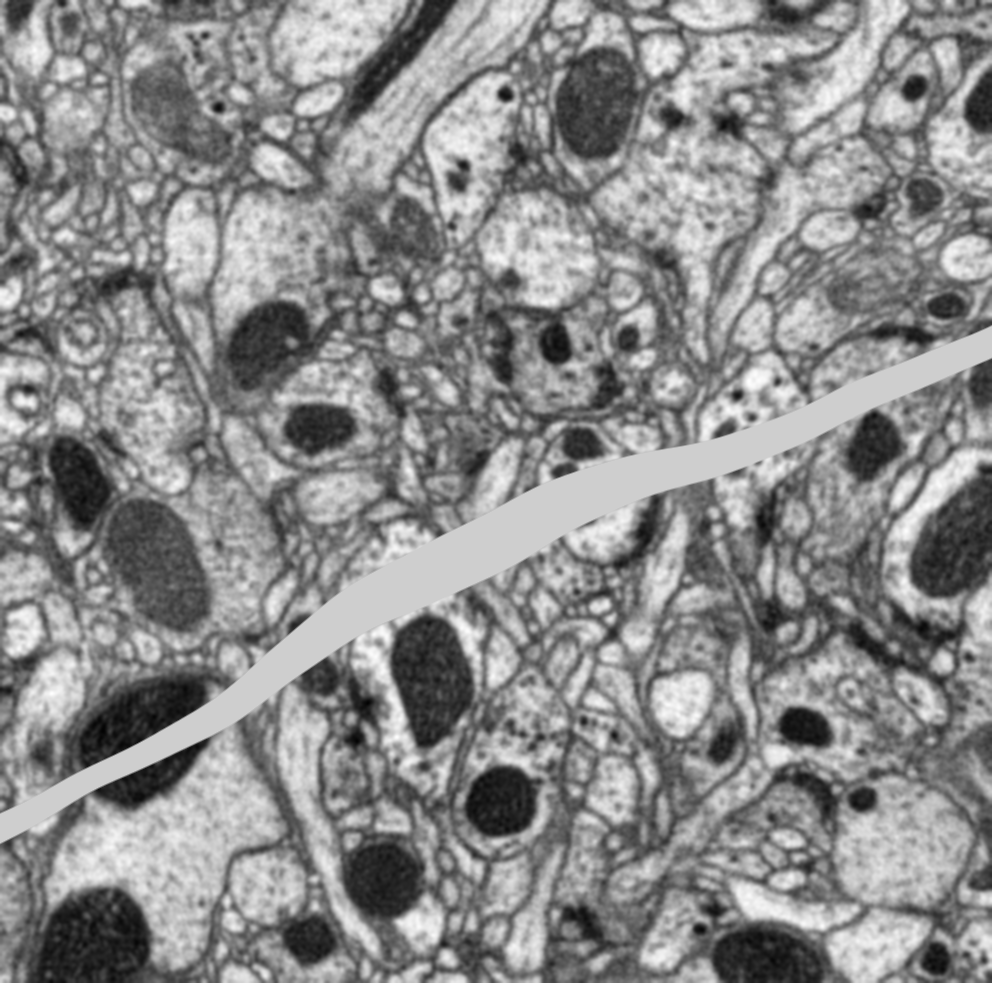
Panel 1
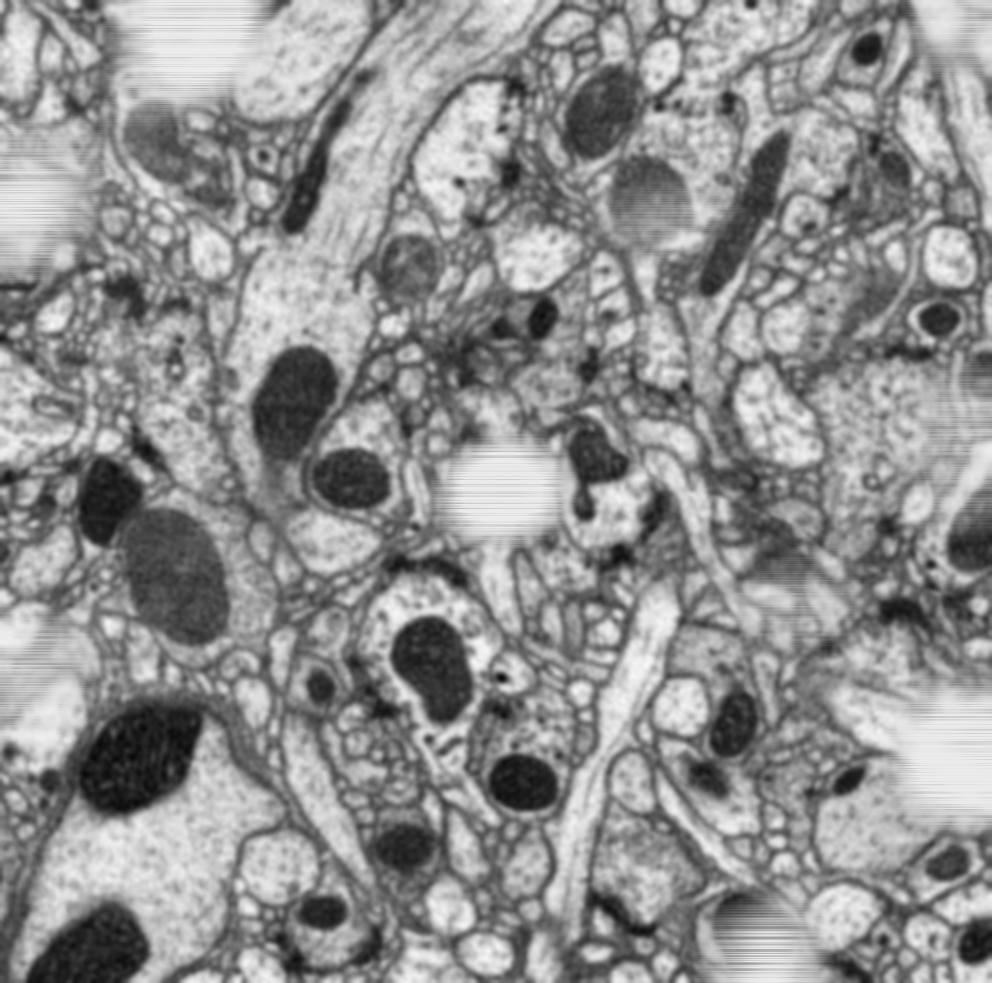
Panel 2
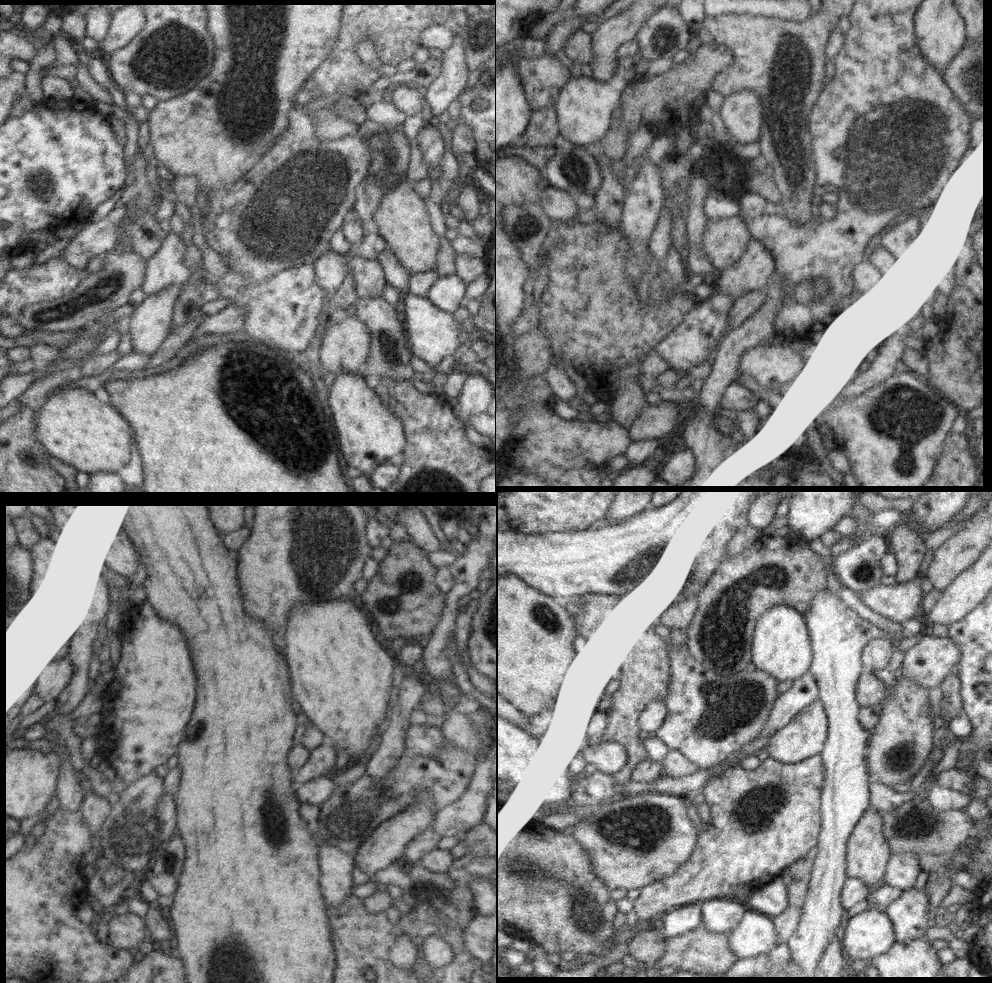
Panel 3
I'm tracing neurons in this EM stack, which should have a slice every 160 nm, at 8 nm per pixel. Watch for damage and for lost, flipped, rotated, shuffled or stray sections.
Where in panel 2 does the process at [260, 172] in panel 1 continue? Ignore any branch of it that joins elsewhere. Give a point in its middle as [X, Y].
[263, 194]

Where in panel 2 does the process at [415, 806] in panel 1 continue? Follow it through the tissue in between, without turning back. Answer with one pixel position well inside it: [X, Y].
[464, 858]

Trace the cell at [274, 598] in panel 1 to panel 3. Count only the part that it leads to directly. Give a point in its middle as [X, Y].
[164, 270]

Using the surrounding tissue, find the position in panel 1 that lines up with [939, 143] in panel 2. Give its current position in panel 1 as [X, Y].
[976, 170]

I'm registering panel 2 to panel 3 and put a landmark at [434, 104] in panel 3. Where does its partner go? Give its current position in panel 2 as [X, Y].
[84, 442]

